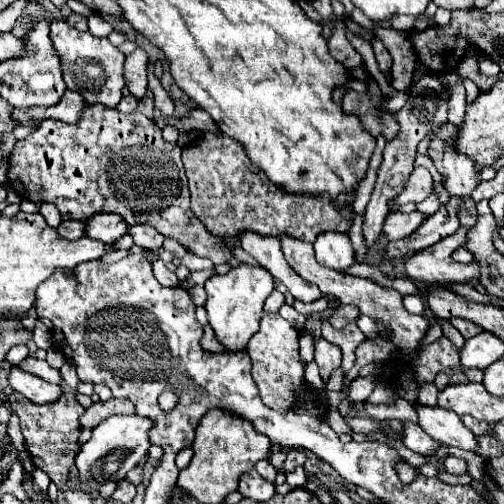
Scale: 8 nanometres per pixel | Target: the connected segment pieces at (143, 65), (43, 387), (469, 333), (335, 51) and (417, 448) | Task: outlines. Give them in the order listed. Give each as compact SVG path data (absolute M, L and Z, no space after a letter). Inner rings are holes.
M136 48L132 54L126 56L124 78L126 78L128 90L136 98L142 98L148 88L148 56L142 48Z
M18 366L12 368L8 382L10 382L10 386L16 392L26 396L34 404L56 402L62 396L62 388L60 386L54 386L50 382L42 382L42 378L34 378L32 374L24 374Z
M452 318L452 326L464 336L464 338L472 338L478 332L482 332L482 328L470 320L462 320L462 318Z
M342 18L338 20L338 24L334 28L334 34L332 34L330 42L328 42L328 50L334 56L334 60L340 62L344 68L362 66L362 56L352 48L352 44L346 38L346 26L344 26Z
M404 422L404 446L408 446L412 452L418 452L422 456L428 456L428 454L434 454L440 444L434 442L418 424L414 422Z

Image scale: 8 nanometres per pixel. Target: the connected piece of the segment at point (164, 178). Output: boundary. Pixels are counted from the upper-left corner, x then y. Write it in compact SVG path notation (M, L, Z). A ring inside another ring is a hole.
M86 106L84 110L88 110L88 116L82 114L80 124L48 120L16 142L8 160L10 188L26 200L56 204L62 220L84 220L98 212L120 214L130 226L150 224L160 234L176 238L196 256L212 260L214 266L228 262L232 258L230 250L190 210L180 148L162 138L154 120L142 112L122 114L106 106Z

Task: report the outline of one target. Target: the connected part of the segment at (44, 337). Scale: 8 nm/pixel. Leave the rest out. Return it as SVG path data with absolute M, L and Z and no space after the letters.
M40 319L37 320L33 329L33 341L38 348L48 350L52 346L52 332Z

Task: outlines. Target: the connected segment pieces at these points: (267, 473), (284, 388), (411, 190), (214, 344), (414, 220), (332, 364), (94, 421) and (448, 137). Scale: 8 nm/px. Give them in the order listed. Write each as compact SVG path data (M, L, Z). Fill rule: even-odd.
M260 460L260 462L256 464L256 472L258 472L262 478L266 478L268 482L272 482L272 484L274 484L276 474L278 474L278 470L276 470L268 460Z
M278 312L262 316L260 330L250 338L246 352L252 360L252 374L256 374L256 386L266 406L276 406L278 412L288 412L300 400L316 396L304 380L304 362L298 354L298 330L294 330Z
M414 168L410 178L406 180L402 192L390 200L390 210L396 210L398 206L402 204L408 204L408 202L422 202L430 196L432 192L432 176L426 168Z
M204 326L204 336L202 336L200 344L202 344L202 348L204 348L204 350L208 350L208 352L222 352L222 350L224 350L224 348L222 348L222 344L216 340L214 330L212 330L210 326Z
M390 212L386 216L384 222L384 238L390 242L402 240L406 236L410 236L422 222L426 220L424 214L420 212L410 212L410 214L402 214L402 212Z
M320 338L316 342L316 362L320 366L320 376L324 378L324 382L328 382L326 378L332 374L332 370L336 370L342 362L342 352L338 350L338 346L334 346L332 342L326 342L324 338Z
M110 398L106 402L96 402L92 404L82 416L80 416L80 428L96 428L102 420L106 420L108 416L114 414L134 414L136 408L130 400L118 400L118 398Z
M444 124L442 130L428 142L428 154L430 154L436 170L442 174L442 184L448 190L448 194L460 198L460 206L458 206L460 226L472 228L476 224L476 202L472 200L472 190L480 184L480 172L476 170L476 166L470 158L466 158L454 150L452 144L454 144L456 134L458 134L458 128L454 124Z

